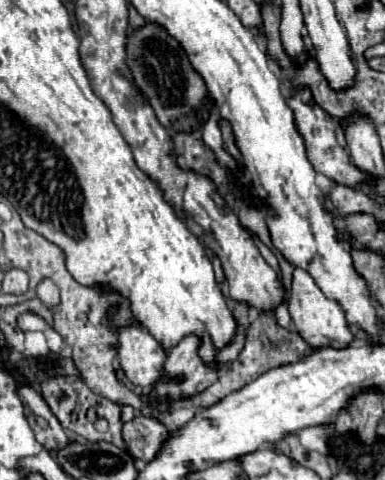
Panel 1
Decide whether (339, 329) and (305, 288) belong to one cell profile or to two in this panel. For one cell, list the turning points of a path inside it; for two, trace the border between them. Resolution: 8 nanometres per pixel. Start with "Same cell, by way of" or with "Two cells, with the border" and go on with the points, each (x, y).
Same cell, by way of (328, 331), (320, 317), (301, 294)

